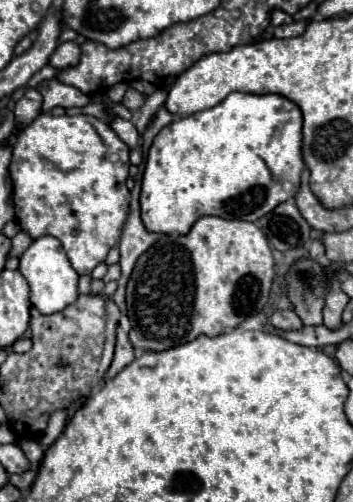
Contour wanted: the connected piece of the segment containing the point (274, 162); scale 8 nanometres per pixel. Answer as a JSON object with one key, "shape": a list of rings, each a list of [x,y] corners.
{"shape":[[[232,92],[226,100],[210,110],[174,120],[154,138],[142,176],[142,222],[146,230],[158,234],[188,234],[192,224],[206,214],[256,222],[274,210],[274,206],[294,198],[298,192],[300,174],[304,170],[300,148],[302,112],[294,102],[276,94],[256,96]]]}

